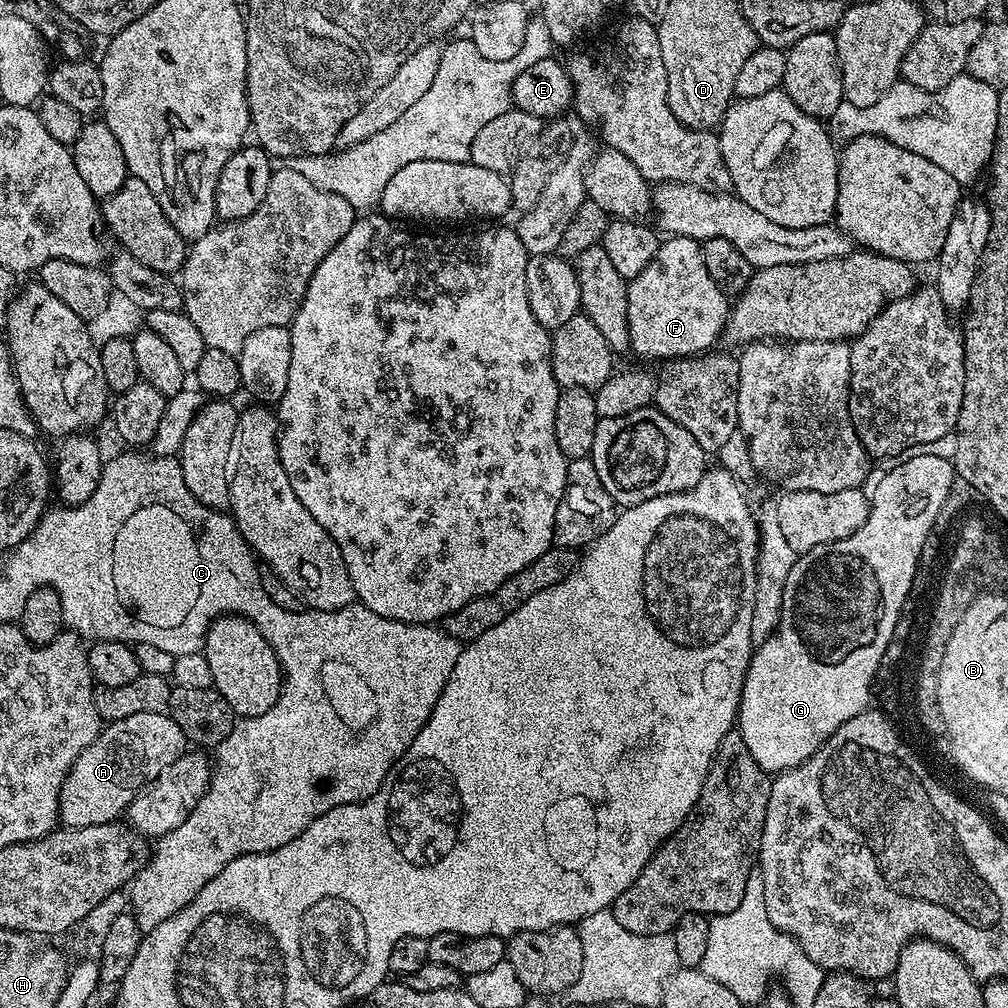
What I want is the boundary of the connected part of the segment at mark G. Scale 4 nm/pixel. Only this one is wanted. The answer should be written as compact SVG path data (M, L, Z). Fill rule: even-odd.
M923 455L920 458L913 458L910 462L904 462L902 466L895 467L889 473L879 477L876 489L870 492L870 503L868 506L868 517L850 538L842 538L838 542L830 542L822 546L814 546L814 550L801 552L797 555L793 564L793 569L786 577L785 589L782 590L781 614L778 618L775 633L770 635L752 653L752 661L748 663L748 669L744 675L744 685L740 695L740 715L738 717L738 731L742 742L746 742L746 750L762 766L766 773L782 773L788 768L796 768L806 758L813 756L819 748L830 738L829 733L840 720L845 720L856 713L856 708L864 706L864 696L868 696L868 683L872 676L872 668L876 668L876 660L880 656L880 648L884 648L884 643L888 641L888 632L892 632L896 613L903 610L903 604L910 594L911 583L914 582L916 564L919 562L924 544L928 536L934 532L937 524L944 512L944 504L947 495L954 490L954 465L951 460L938 458L933 455Z

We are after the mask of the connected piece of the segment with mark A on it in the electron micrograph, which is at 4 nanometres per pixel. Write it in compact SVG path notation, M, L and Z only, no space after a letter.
M164 712L133 714L121 721L105 723L98 738L94 738L94 742L90 742L90 746L78 754L68 777L62 782L59 823L66 828L81 828L119 821L127 813L132 799L144 789L144 785L158 778L163 768L173 764L185 751L186 741L178 722L174 722Z

